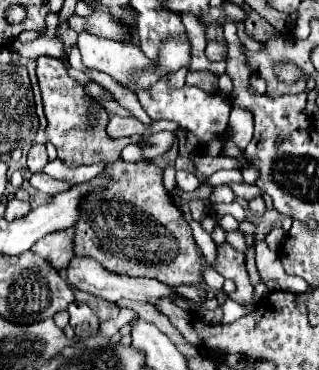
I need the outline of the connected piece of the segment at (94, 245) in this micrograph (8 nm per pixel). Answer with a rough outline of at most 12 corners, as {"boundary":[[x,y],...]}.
{"boundary":[[154,161],[82,201],[76,255],[200,283],[206,261]]}

